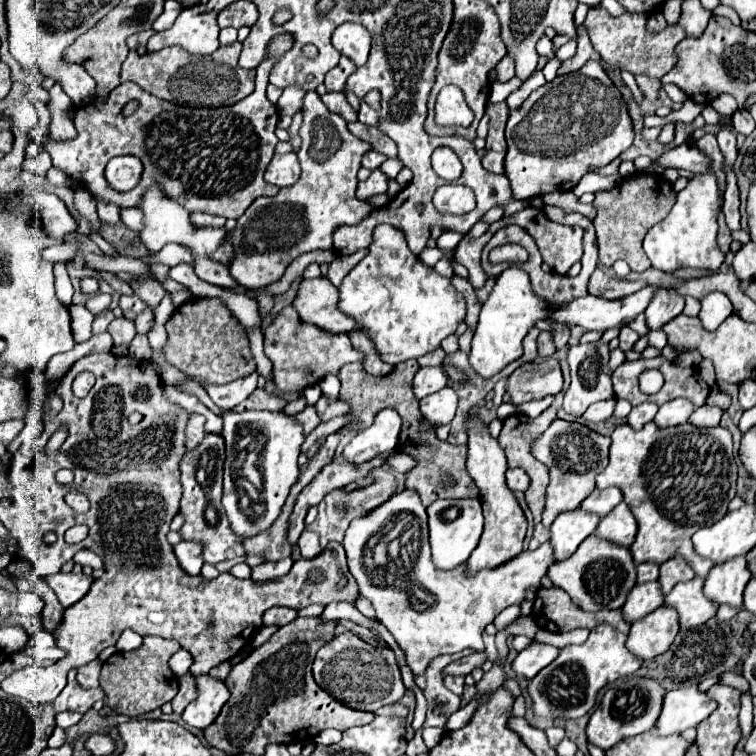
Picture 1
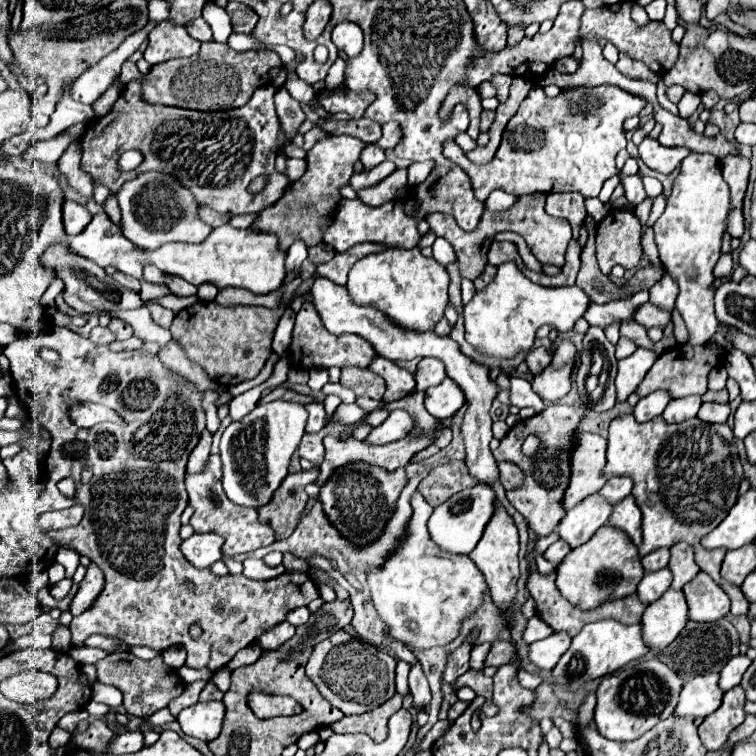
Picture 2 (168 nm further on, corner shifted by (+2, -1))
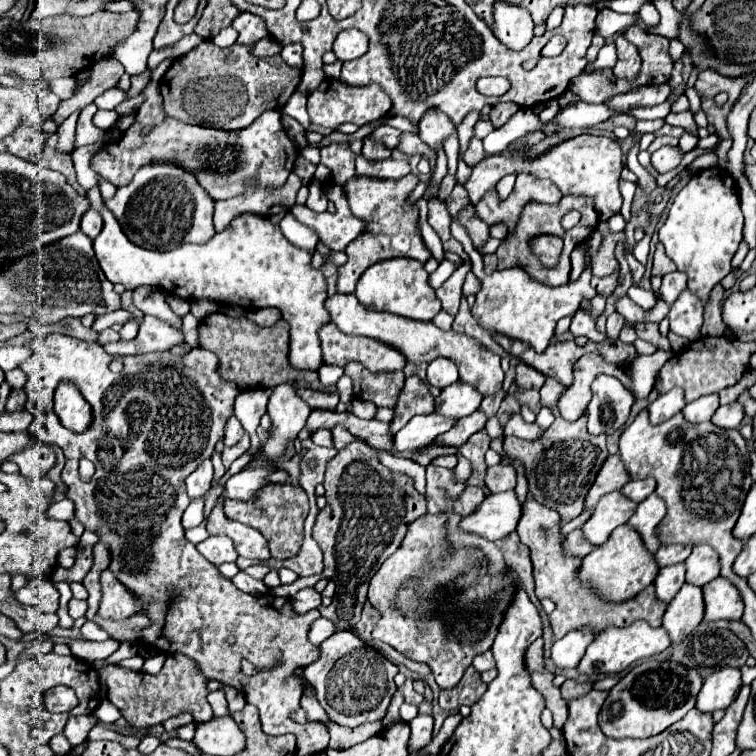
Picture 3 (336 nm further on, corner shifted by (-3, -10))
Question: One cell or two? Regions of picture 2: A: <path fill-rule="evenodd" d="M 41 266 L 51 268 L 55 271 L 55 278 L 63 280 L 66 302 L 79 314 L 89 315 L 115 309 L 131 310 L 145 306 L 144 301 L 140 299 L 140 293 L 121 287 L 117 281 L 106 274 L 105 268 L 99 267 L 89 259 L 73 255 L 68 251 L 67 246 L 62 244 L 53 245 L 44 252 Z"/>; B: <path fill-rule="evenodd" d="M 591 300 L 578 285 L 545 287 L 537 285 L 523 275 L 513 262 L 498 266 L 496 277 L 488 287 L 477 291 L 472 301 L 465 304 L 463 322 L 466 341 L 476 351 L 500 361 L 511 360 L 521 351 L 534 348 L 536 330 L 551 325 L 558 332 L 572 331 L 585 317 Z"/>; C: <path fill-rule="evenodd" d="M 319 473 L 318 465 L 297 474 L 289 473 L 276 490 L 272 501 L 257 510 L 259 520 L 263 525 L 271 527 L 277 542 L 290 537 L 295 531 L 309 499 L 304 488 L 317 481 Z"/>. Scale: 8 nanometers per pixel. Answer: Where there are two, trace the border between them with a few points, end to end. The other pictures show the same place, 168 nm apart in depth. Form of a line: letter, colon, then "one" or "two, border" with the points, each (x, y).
A: one
B: one
C: one

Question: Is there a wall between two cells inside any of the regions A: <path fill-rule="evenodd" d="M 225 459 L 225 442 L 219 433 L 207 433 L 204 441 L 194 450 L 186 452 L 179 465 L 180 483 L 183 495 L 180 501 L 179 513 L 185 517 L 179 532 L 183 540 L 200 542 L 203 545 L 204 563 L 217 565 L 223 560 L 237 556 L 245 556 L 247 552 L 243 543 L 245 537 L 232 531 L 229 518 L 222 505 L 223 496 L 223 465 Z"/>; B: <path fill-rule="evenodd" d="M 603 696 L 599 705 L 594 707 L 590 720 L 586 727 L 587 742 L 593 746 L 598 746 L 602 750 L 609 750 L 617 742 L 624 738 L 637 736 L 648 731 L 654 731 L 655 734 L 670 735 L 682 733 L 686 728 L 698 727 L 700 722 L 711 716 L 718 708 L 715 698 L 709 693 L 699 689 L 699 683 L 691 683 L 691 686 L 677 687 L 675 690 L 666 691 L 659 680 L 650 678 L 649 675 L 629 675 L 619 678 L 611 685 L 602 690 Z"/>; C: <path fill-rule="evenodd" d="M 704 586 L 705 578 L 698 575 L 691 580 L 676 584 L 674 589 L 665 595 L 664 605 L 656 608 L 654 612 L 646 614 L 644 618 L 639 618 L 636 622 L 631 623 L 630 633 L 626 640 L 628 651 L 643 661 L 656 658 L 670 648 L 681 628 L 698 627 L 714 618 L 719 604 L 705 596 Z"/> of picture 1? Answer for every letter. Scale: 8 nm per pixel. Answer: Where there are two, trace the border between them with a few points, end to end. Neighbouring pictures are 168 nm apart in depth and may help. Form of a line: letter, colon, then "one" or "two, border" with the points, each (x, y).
A: one
B: two, border (667, 691), (664, 694), (664, 701), (653, 730)
C: two, border (664, 605), (671, 606), (677, 612), (678, 623), (681, 627)

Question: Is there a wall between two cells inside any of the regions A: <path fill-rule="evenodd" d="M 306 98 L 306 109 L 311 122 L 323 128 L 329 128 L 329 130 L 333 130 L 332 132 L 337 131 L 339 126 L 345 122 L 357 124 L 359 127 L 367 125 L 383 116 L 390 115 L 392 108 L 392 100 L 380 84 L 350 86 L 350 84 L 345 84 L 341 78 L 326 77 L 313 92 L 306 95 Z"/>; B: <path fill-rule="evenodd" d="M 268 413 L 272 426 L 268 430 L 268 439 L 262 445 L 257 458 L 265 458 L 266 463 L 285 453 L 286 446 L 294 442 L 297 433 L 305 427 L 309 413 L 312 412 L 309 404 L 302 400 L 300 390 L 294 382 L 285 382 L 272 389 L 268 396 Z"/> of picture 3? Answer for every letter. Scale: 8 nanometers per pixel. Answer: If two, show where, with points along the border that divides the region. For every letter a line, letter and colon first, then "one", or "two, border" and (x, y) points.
A: one
B: one

